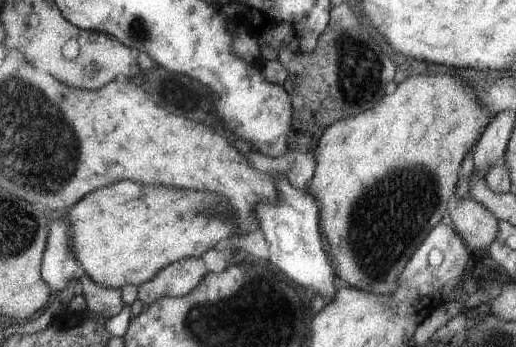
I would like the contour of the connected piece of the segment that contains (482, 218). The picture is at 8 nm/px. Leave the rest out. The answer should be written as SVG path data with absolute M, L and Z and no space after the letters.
M469 197L458 199L456 207L451 210L451 219L454 228L462 233L466 242L470 244L472 249L482 249L488 247L497 235L498 219L481 204L478 204L474 199Z

